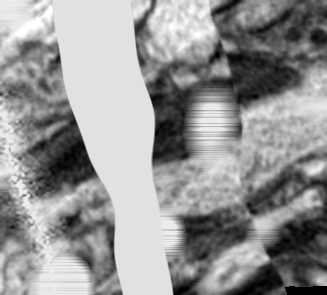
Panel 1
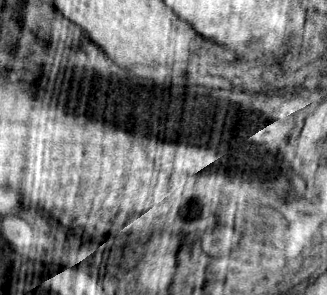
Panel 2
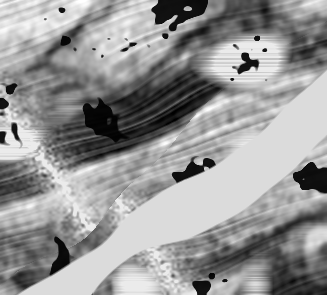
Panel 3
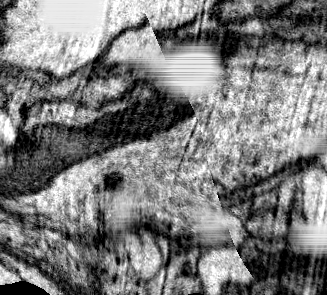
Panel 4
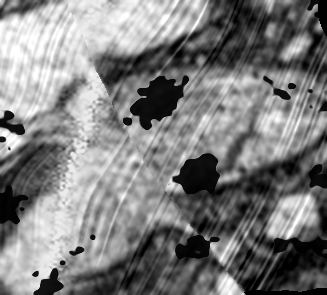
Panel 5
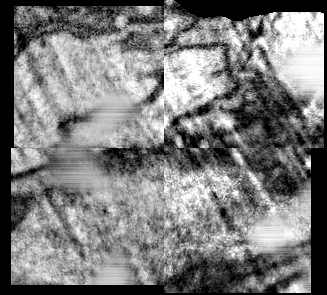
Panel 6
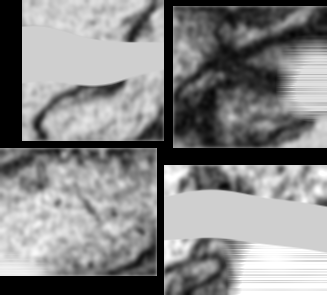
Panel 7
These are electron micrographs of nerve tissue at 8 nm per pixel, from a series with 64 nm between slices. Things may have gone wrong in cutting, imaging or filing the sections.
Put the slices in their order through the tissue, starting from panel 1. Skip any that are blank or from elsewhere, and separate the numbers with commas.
1, 2, 3, 4, 5, 6, 7

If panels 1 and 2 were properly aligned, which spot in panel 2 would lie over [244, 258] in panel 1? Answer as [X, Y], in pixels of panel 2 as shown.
[77, 288]

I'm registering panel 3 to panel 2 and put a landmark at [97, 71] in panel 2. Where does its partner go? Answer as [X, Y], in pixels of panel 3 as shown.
[189, 65]

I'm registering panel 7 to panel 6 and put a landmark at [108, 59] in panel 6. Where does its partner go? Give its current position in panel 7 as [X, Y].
[106, 3]

